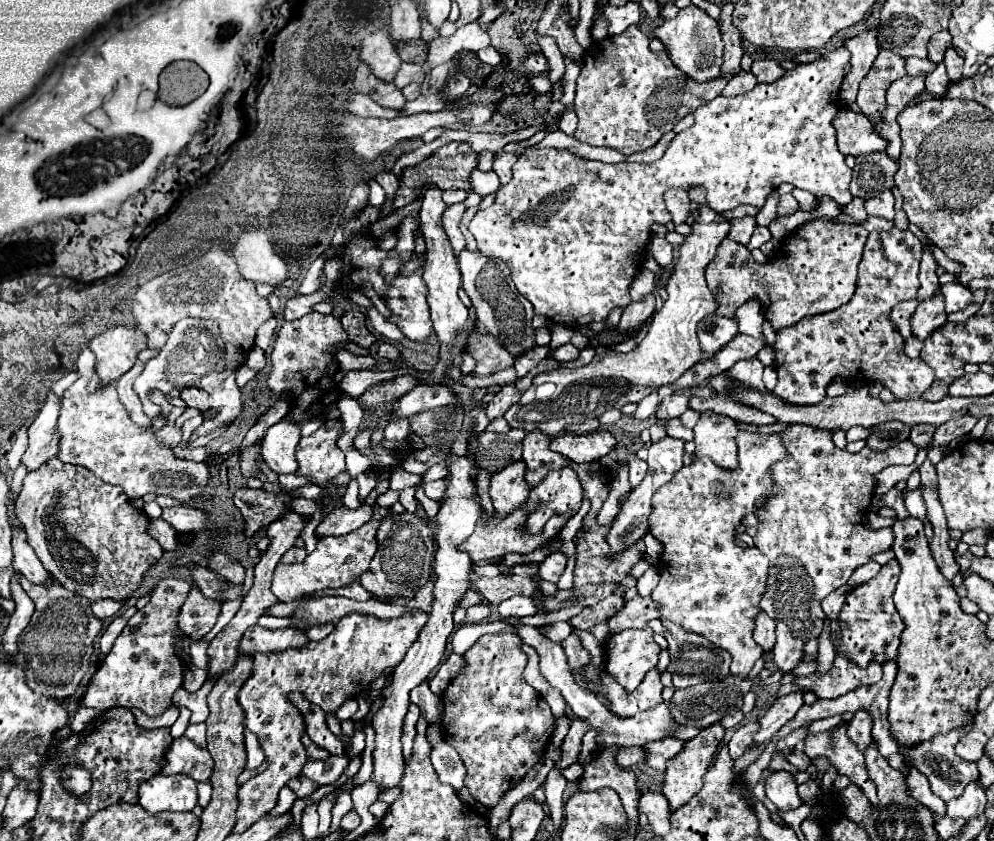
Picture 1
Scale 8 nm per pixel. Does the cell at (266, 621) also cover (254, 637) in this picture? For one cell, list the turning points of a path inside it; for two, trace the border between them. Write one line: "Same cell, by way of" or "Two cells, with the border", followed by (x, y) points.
Two cells, with the border (258, 624), (262, 627), (265, 627), (266, 629), (273, 630), (293, 628), (295, 626)

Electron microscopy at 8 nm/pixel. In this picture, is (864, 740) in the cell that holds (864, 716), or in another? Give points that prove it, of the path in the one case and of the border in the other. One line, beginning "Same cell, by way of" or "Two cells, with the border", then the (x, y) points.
Same cell, by way of (867, 722)

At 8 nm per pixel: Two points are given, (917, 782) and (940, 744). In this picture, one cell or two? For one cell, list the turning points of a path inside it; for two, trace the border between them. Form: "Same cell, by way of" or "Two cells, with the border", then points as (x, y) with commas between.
Two cells, with the border (911, 768), (918, 769), (920, 773), (926, 775), (930, 783), (929, 786), (932, 788), (933, 794), (935, 794), (937, 798), (943, 799), (946, 802)

